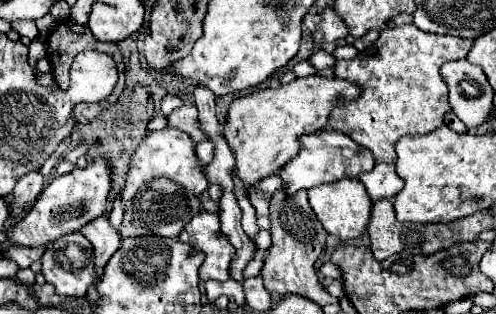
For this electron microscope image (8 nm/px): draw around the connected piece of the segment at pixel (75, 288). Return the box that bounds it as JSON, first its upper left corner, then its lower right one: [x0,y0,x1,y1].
[41,233,95,297]

